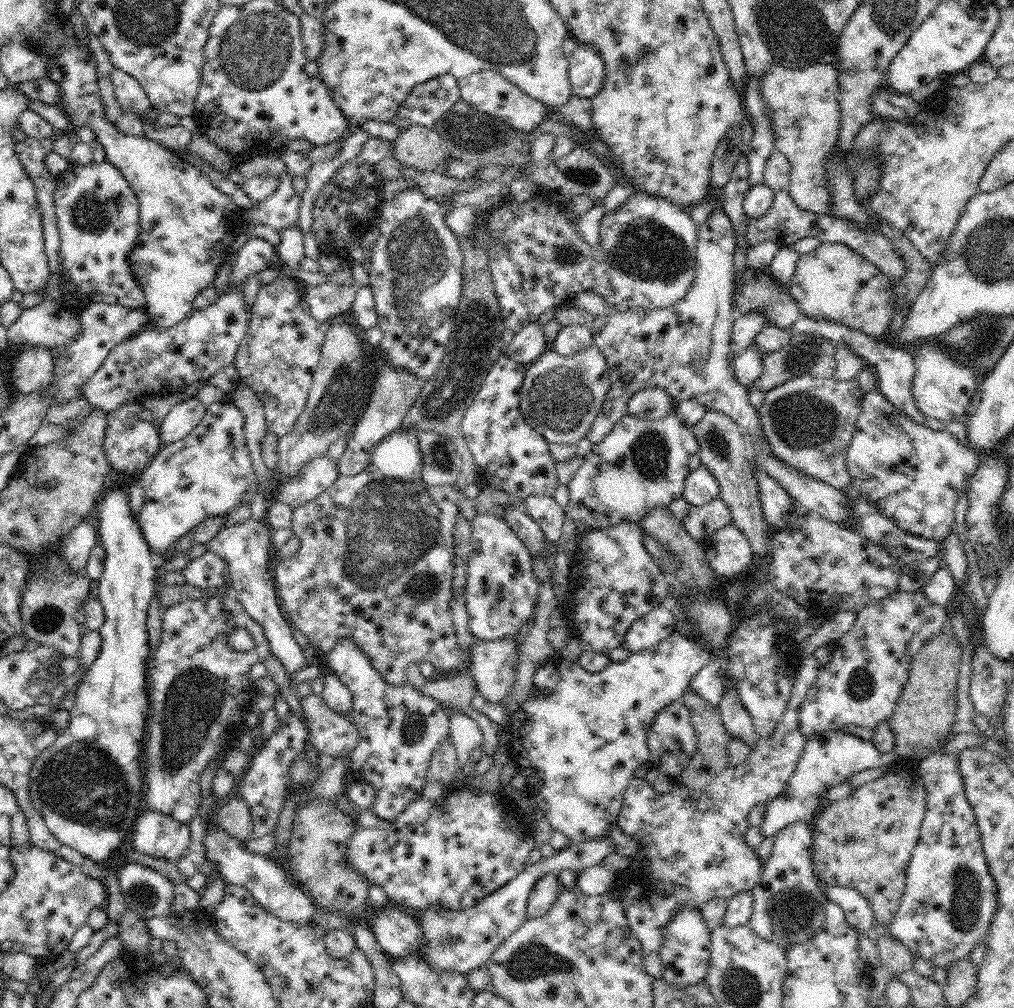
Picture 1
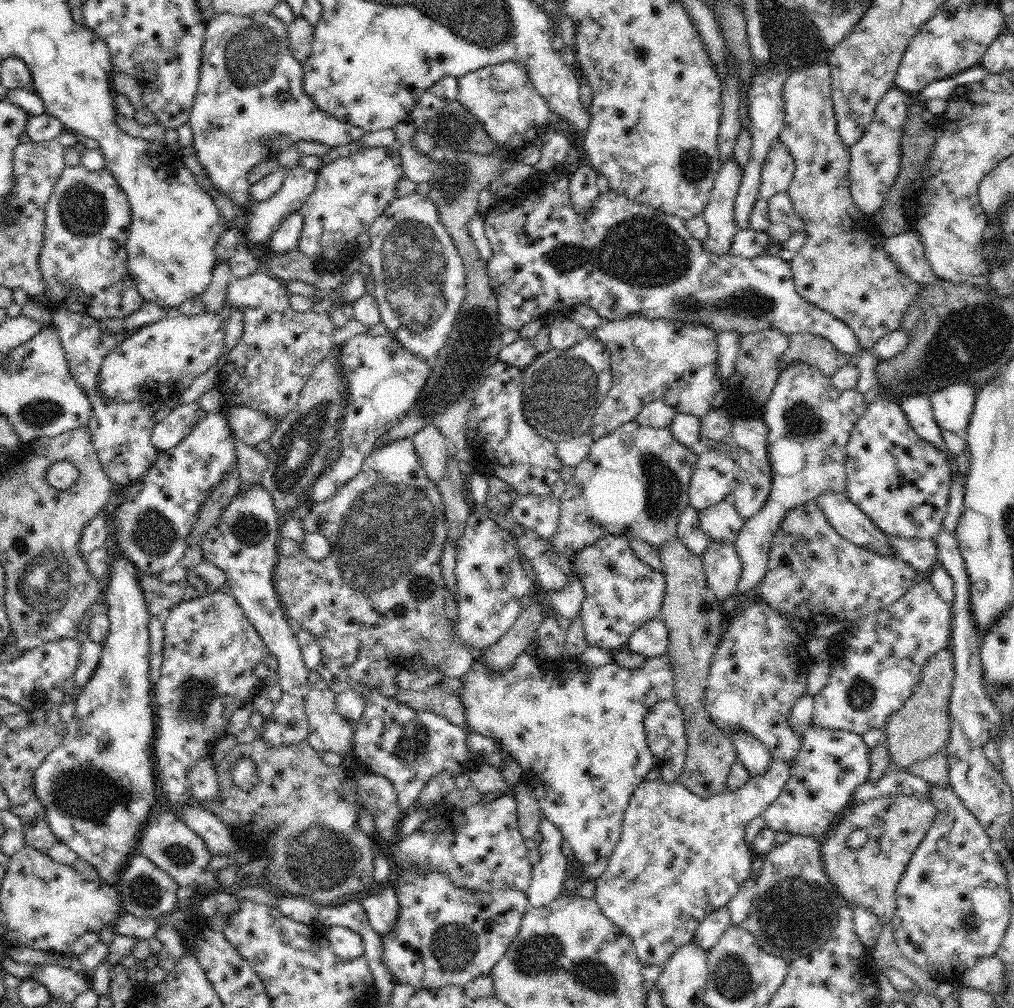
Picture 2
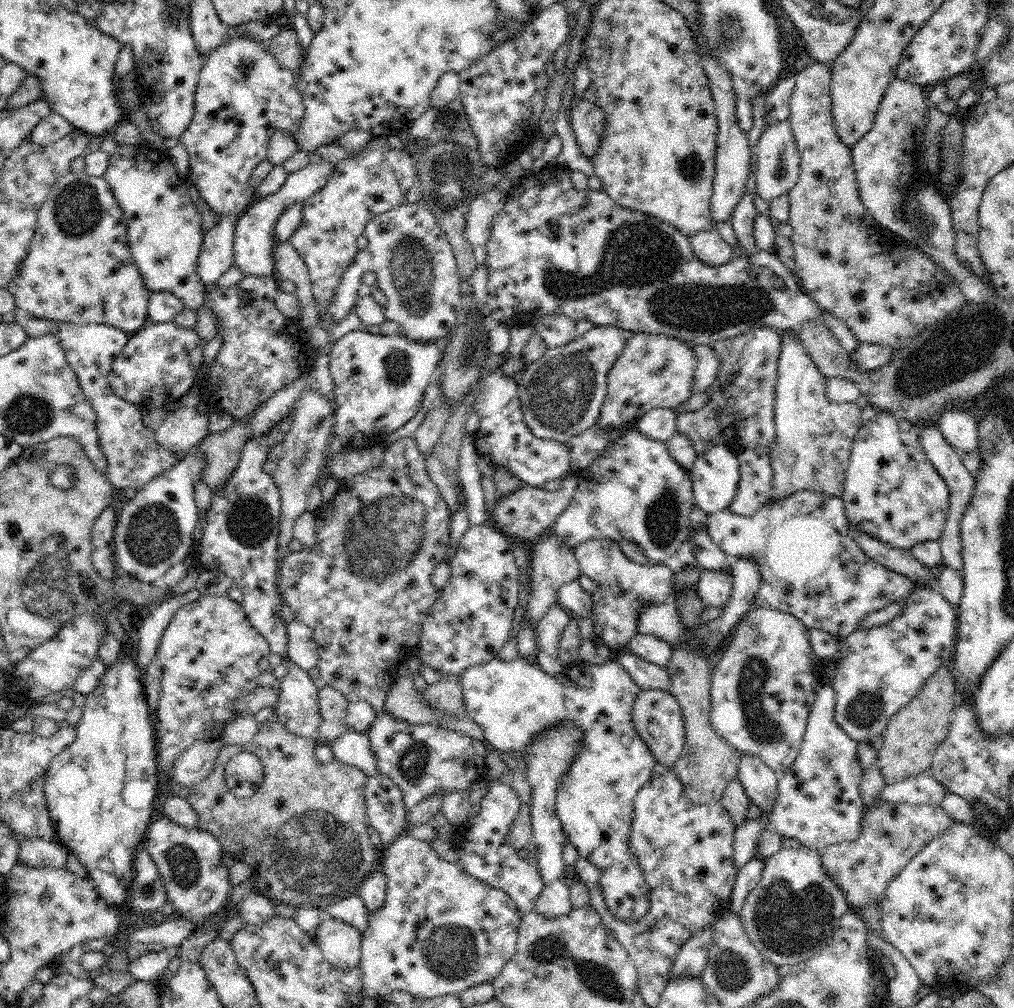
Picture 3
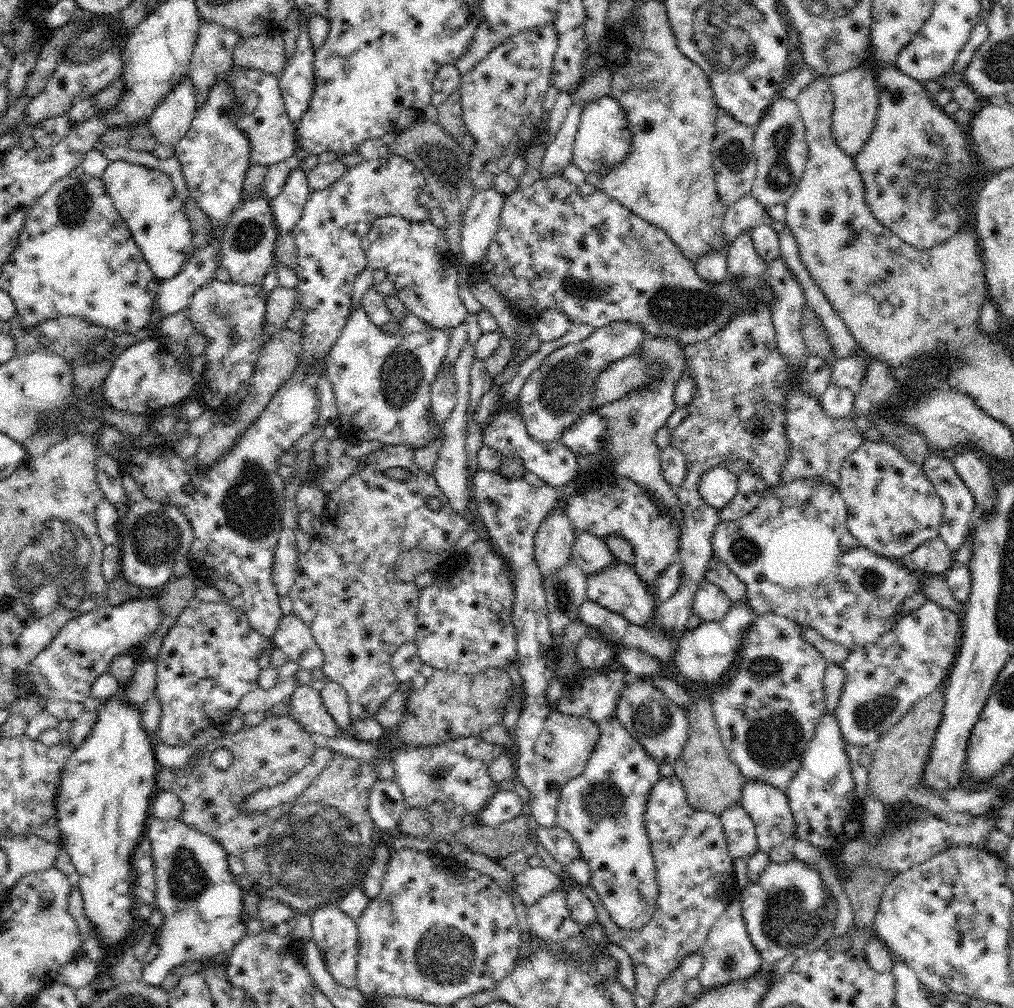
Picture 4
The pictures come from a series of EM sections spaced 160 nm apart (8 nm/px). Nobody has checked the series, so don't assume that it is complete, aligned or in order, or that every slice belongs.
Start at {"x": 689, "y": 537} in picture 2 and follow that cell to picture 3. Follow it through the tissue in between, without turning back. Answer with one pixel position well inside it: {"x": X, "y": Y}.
{"x": 708, "y": 555}

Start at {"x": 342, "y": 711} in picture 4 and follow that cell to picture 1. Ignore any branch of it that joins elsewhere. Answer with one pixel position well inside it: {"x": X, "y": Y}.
{"x": 334, "y": 735}

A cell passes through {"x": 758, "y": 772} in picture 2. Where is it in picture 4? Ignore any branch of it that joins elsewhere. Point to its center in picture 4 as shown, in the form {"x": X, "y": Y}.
{"x": 768, "y": 807}

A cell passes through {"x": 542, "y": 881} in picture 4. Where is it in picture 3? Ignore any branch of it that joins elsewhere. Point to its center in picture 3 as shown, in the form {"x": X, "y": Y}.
{"x": 484, "y": 854}

